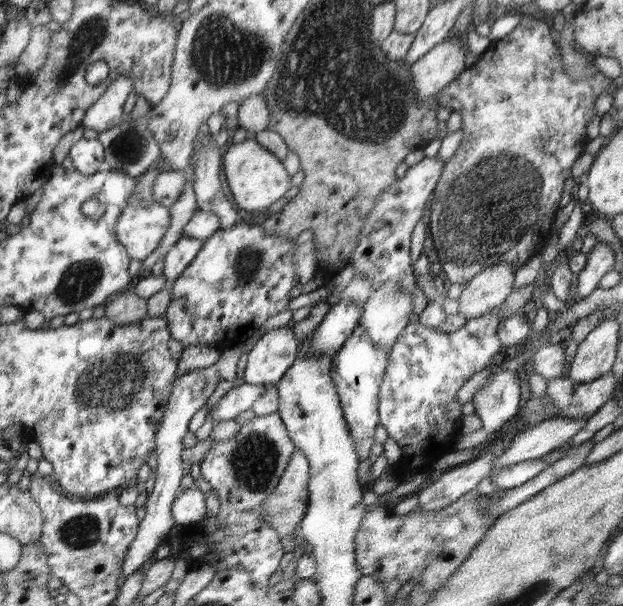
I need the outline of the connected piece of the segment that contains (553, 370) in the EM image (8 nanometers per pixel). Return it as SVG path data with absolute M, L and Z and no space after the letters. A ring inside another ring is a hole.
M554 341L543 344L535 352L533 357L533 368L543 379L557 379L564 377L564 371L568 369L567 359L565 358L565 349Z

